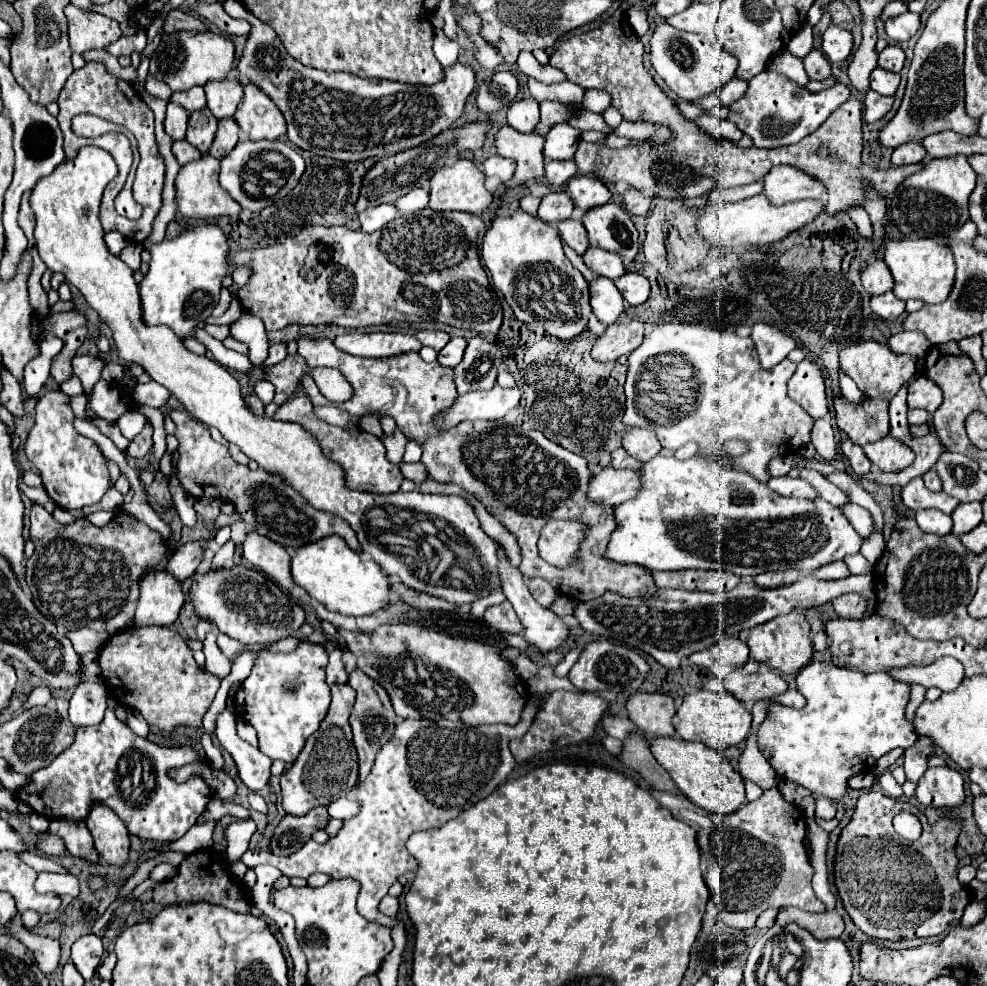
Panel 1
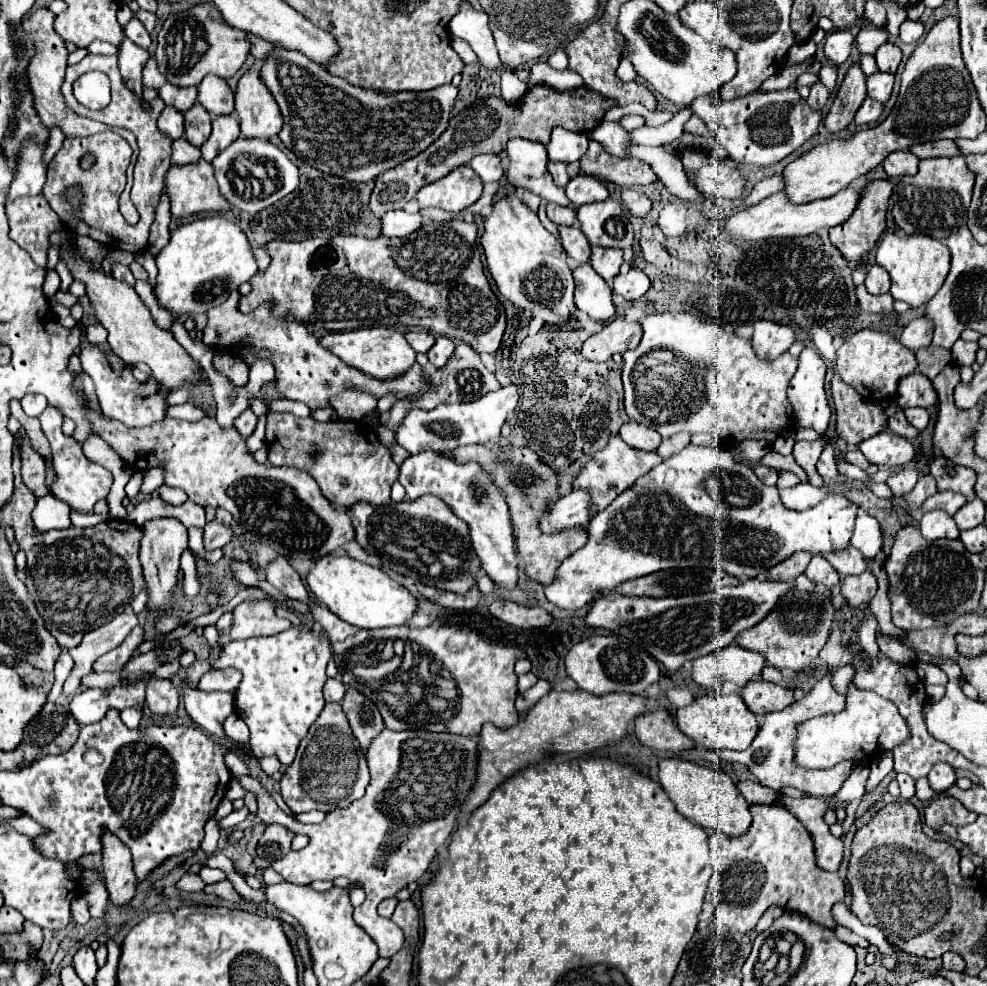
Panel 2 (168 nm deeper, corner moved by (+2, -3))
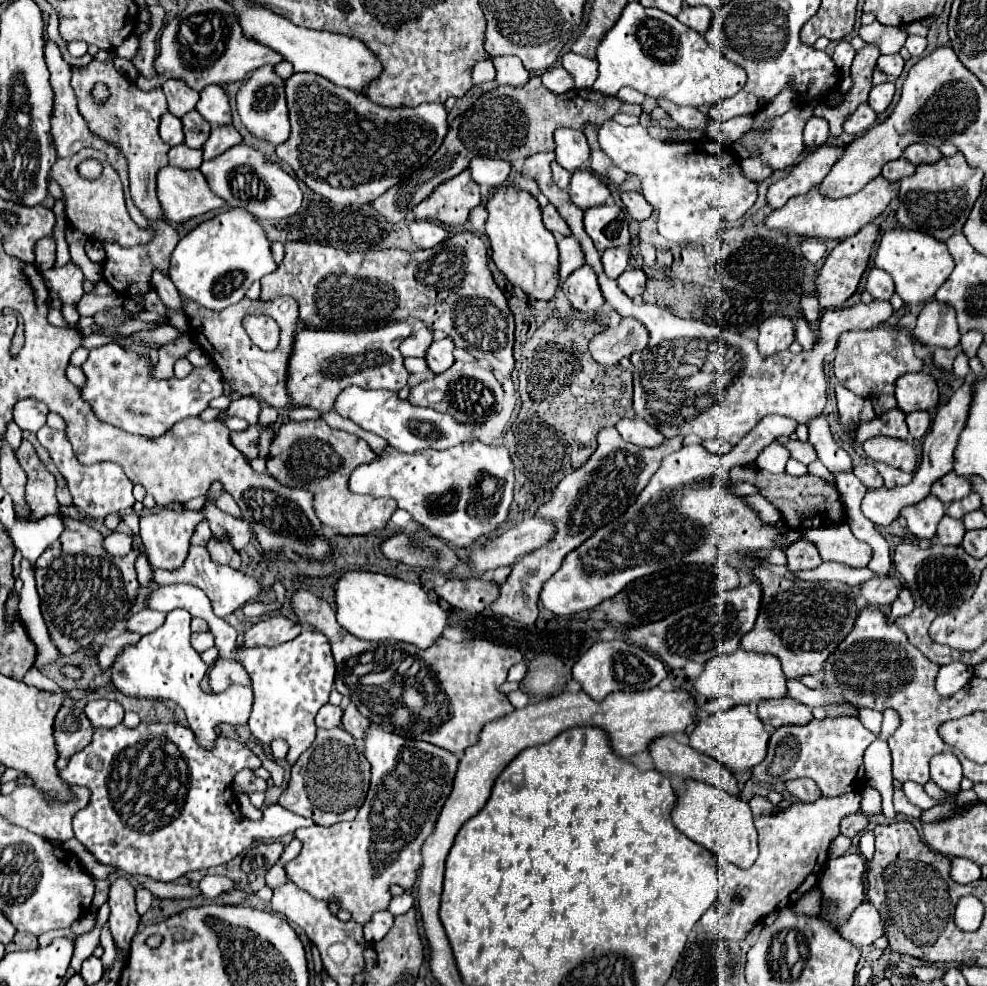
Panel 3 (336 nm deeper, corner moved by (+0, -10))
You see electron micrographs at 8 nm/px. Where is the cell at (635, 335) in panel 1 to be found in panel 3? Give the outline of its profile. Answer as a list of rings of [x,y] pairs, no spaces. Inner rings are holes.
[[[623,318],[619,326],[605,328],[601,334],[595,334],[589,342],[589,352],[599,364],[613,366],[621,358],[643,350],[647,344],[649,332],[645,326],[635,318]]]

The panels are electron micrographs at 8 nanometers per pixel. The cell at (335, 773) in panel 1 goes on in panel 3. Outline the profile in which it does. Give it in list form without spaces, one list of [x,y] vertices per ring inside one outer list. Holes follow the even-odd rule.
[[[341,726],[339,728],[331,728],[331,730],[325,730],[325,728],[319,728],[317,730],[317,738],[315,742],[311,744],[309,750],[305,750],[299,760],[293,764],[291,768],[291,778],[289,778],[289,784],[287,784],[287,790],[283,790],[281,798],[279,798],[279,804],[295,814],[301,814],[301,816],[309,816],[313,818],[315,824],[321,824],[321,826],[333,826],[337,822],[343,822],[343,820],[353,820],[367,796],[367,790],[369,790],[369,778],[371,778],[371,772],[369,772],[369,762],[365,760],[363,754],[359,754],[355,750],[355,740],[351,734],[347,734]]]

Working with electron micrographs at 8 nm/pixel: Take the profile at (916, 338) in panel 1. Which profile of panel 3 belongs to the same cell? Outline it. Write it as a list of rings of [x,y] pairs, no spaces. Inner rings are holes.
[[[931,300],[923,306],[913,338],[917,342],[923,342],[927,346],[943,346],[943,348],[955,348],[959,344],[959,332],[957,332],[957,316],[953,314],[953,308]]]

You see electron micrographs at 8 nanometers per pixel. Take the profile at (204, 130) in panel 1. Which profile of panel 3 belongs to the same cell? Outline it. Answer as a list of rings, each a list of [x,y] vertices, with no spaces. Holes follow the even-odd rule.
[[[191,110],[181,118],[183,122],[183,134],[185,134],[185,144],[189,148],[201,148],[205,140],[209,138],[209,122],[203,120],[203,116],[197,110]]]

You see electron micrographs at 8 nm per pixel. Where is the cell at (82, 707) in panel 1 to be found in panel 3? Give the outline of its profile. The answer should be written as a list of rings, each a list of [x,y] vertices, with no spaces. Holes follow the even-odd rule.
[[[93,700],[85,706],[85,714],[95,728],[113,728],[123,722],[123,708],[115,700]]]

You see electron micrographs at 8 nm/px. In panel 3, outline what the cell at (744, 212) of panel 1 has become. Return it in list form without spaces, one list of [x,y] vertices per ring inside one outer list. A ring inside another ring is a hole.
[[[883,176],[873,178],[863,190],[859,190],[853,196],[845,196],[845,198],[825,198],[819,192],[819,186],[813,186],[807,194],[793,196],[783,208],[779,208],[771,216],[767,216],[765,224],[767,224],[767,228],[779,230],[783,234],[793,232],[801,238],[845,240],[853,234],[857,234],[865,224],[869,224],[877,216],[881,216],[893,198],[897,198],[897,192],[891,182],[885,182]]]

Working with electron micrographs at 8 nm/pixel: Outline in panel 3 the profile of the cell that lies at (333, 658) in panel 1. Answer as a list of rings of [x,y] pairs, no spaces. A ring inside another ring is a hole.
[[[325,704],[319,710],[319,714],[315,718],[315,724],[317,724],[317,728],[335,728],[335,726],[341,724],[341,714],[343,714],[343,710],[339,706]]]

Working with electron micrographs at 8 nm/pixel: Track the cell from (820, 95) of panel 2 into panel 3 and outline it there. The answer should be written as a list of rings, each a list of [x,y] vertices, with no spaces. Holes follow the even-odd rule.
[[[813,116],[807,126],[805,126],[805,150],[807,152],[813,152],[817,150],[819,146],[823,146],[829,138],[829,126],[827,126],[827,120],[823,118],[817,118]]]

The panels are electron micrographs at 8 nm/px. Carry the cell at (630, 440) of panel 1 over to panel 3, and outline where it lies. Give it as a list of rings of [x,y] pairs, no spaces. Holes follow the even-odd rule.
[[[623,418],[621,422],[617,422],[617,432],[627,440],[633,442],[641,448],[655,448],[659,446],[665,436],[661,436],[659,430],[653,430],[653,426],[649,426],[643,418]]]

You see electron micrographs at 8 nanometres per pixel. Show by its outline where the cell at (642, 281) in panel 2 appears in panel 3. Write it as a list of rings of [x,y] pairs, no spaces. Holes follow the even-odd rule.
[[[633,268],[633,270],[625,270],[619,278],[617,278],[617,284],[619,288],[629,296],[629,298],[639,298],[645,290],[645,272],[639,270],[639,268]]]

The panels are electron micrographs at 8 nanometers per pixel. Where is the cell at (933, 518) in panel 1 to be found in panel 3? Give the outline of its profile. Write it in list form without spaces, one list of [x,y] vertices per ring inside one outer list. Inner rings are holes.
[[[945,514],[945,516],[941,518],[941,522],[939,522],[939,526],[937,526],[937,536],[935,536],[935,540],[937,540],[939,544],[957,546],[957,544],[961,544],[963,534],[965,534],[963,522],[961,522],[961,520],[955,520],[955,518],[951,518],[951,516]]]

